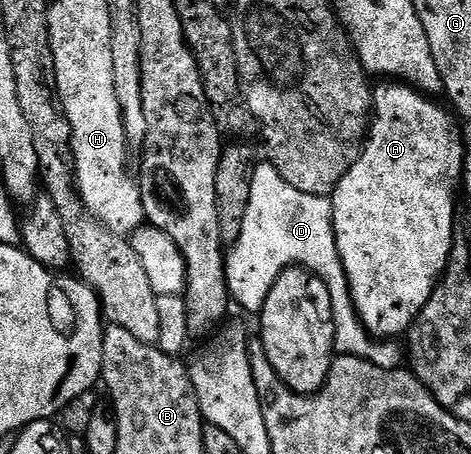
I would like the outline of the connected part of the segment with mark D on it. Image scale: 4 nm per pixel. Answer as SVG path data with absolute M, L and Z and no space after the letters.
M259 163L255 167L253 195L249 195L249 211L245 211L241 235L230 246L225 257L227 290L231 293L232 302L252 315L262 313L272 283L285 269L292 267L308 269L325 283L333 311L336 354L360 357L382 369L397 369L404 364L405 349L402 344L391 339L372 337L359 322L337 251L330 200L317 195L305 195L305 191L289 187L289 183L277 175L270 163Z

